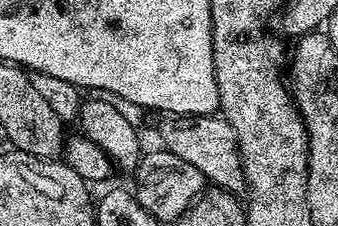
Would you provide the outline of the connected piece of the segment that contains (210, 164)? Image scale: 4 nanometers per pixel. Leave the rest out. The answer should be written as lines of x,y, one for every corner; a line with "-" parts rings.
221,115
166,116
161,120
161,145
168,152
195,166
215,188
224,188
235,194
247,191
248,185
235,131

